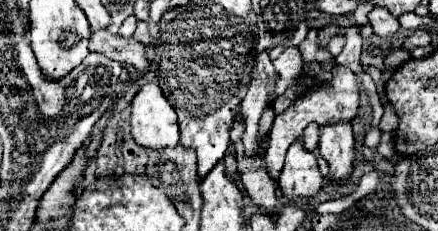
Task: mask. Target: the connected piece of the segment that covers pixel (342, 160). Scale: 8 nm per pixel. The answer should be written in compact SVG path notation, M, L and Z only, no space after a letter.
M336 122L320 126L320 156L330 166L332 180L346 180L354 166L354 132L352 122Z

